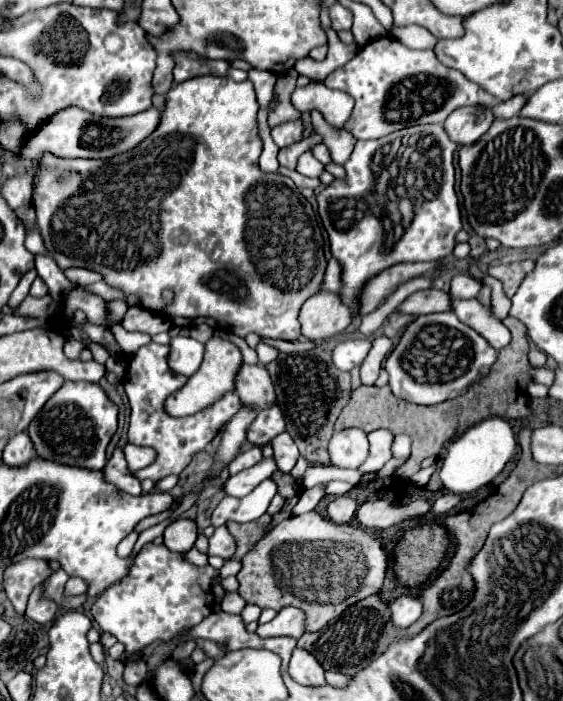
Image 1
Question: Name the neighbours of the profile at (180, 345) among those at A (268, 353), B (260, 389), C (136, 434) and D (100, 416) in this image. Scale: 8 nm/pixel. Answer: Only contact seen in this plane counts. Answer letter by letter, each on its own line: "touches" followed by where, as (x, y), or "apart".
A: apart
B: apart
C: touches (170, 367)
D: apart

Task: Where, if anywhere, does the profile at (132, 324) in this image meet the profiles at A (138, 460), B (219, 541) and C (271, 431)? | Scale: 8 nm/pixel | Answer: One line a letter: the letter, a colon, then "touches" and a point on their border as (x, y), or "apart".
A: apart
B: apart
C: apart

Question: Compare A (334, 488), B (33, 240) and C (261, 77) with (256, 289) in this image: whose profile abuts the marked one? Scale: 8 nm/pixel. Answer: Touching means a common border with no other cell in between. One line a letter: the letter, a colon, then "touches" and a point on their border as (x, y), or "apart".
A: apart
B: touches (41, 238)
C: touches (255, 92)

